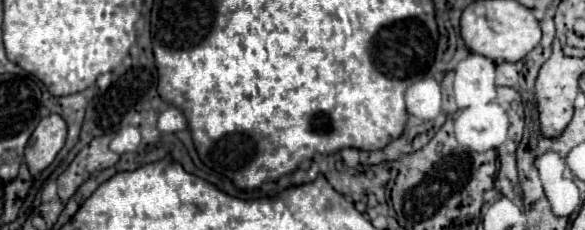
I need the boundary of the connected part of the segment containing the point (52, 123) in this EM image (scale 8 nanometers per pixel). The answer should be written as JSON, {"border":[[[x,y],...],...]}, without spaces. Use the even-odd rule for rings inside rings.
{"border":[[[58,114],[44,116],[36,130],[32,132],[32,138],[28,140],[28,146],[24,150],[26,164],[32,174],[42,172],[52,164],[56,154],[62,150],[66,142],[66,122]]]}

